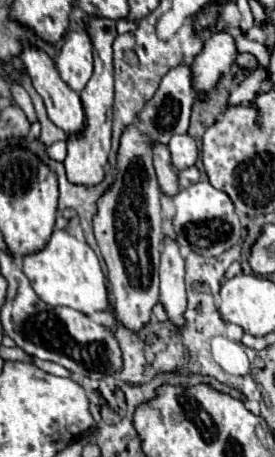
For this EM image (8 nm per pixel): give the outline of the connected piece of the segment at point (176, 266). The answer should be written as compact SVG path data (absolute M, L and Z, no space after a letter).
M166 236L162 244L160 262L160 302L166 306L168 318L174 324L184 322L186 310L186 288L184 288L184 258L174 238Z

